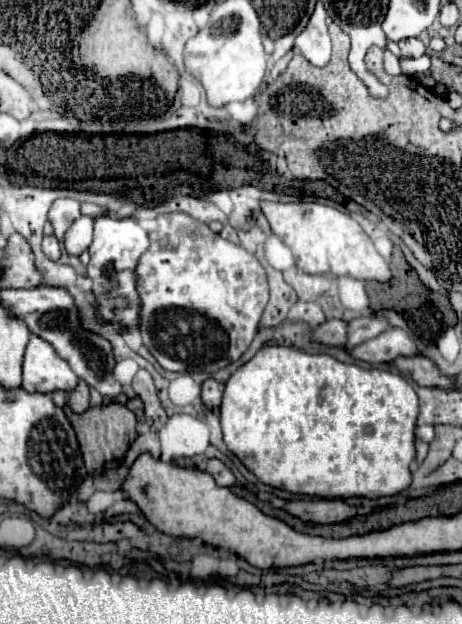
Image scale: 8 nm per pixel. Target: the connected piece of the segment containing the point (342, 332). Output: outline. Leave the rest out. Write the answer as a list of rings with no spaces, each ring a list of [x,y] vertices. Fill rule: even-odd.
[[[326,320],[324,324],[320,324],[314,334],[312,340],[322,342],[322,344],[330,344],[330,346],[344,346],[348,340],[348,322],[344,320]]]

